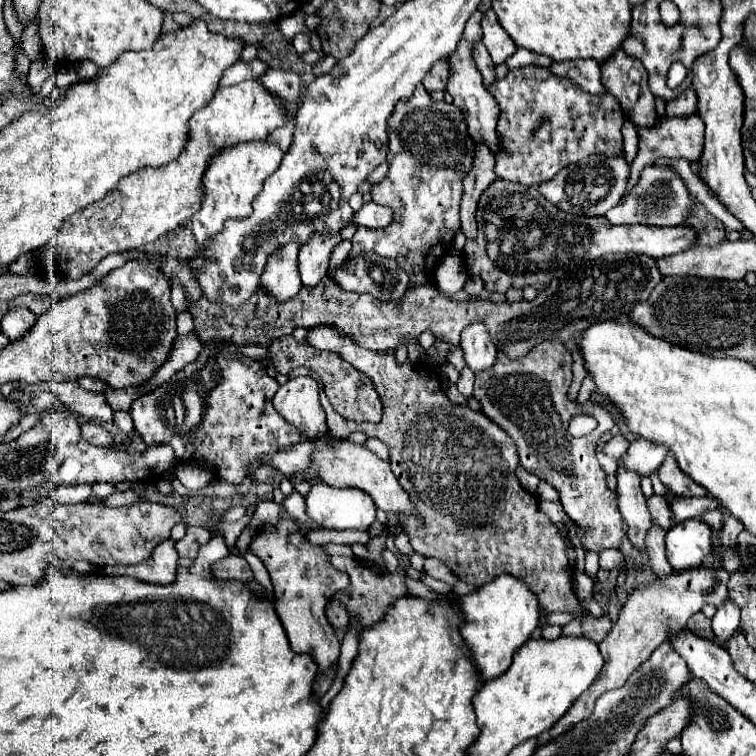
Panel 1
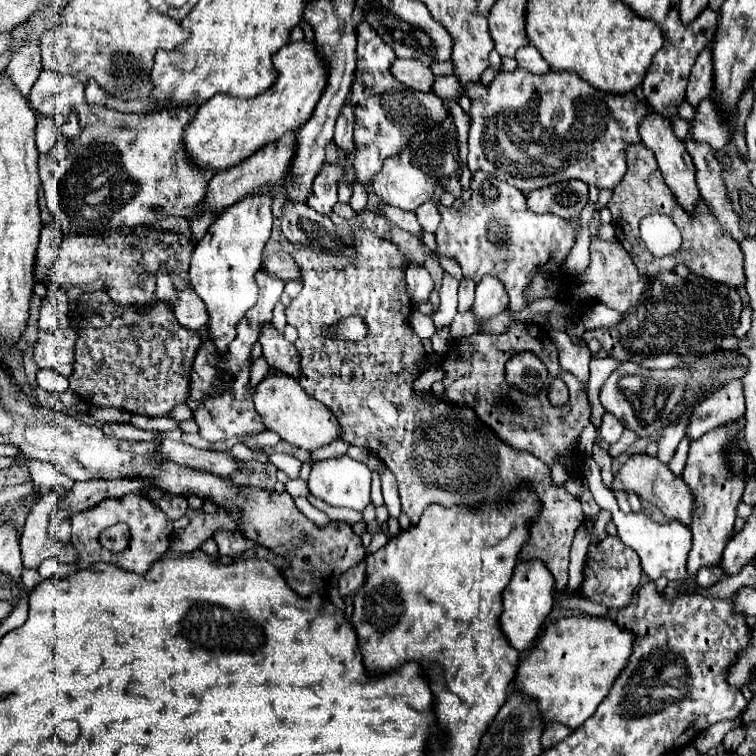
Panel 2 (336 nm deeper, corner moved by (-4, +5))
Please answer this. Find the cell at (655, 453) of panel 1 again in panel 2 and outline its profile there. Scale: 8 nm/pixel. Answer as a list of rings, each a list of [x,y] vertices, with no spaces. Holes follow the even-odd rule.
[[[731,380],[717,392],[709,394],[705,400],[695,404],[689,424],[687,424],[687,438],[697,440],[705,432],[727,424],[735,422],[745,414],[745,404],[743,404],[743,386],[739,380]]]

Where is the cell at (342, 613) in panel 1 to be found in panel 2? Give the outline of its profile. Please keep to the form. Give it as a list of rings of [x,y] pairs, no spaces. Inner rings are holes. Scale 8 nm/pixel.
[[[365,562],[355,566],[355,568],[349,568],[341,578],[339,578],[339,594],[341,598],[347,598],[351,596],[357,588],[361,588],[365,582]]]

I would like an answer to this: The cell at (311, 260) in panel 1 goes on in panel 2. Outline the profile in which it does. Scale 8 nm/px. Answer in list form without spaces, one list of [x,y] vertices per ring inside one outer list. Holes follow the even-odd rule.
[[[325,164],[319,176],[313,180],[313,190],[311,190],[311,196],[307,198],[307,206],[317,210],[319,214],[329,216],[337,202],[337,180],[341,176],[343,176],[341,166]]]

